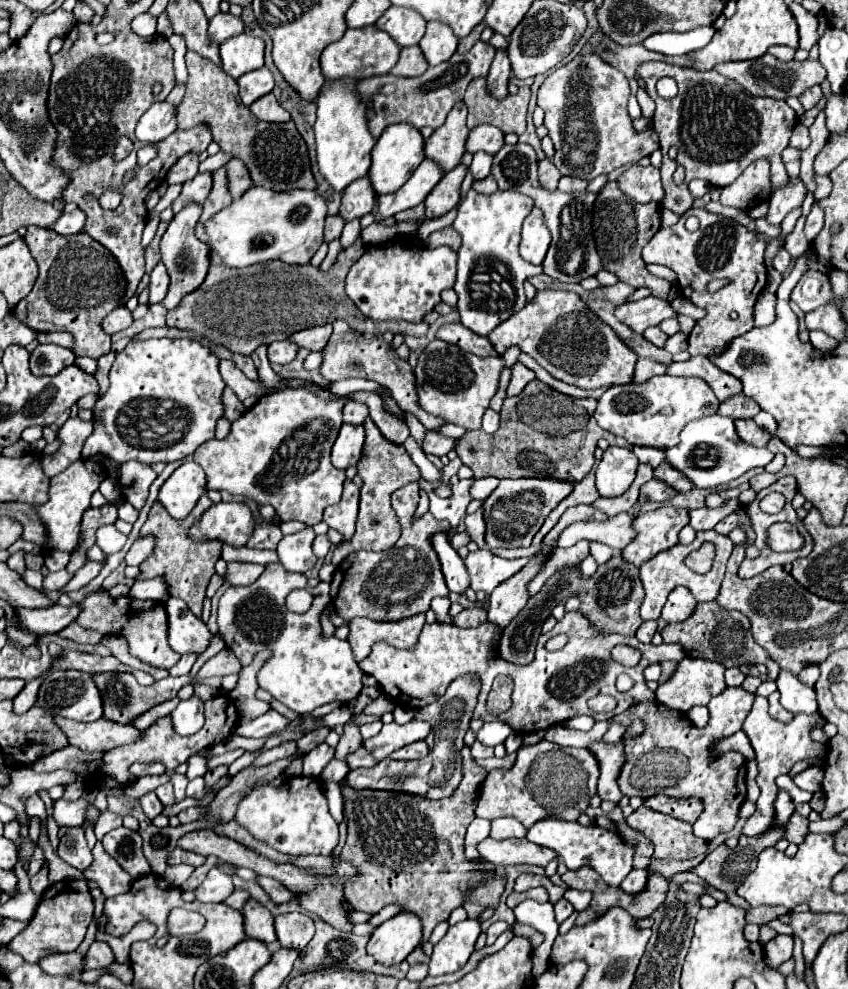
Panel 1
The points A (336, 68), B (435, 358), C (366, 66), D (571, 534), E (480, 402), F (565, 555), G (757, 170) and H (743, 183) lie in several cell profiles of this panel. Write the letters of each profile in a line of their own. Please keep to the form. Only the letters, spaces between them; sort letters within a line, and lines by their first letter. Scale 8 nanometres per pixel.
A C
B E
D
F
G H

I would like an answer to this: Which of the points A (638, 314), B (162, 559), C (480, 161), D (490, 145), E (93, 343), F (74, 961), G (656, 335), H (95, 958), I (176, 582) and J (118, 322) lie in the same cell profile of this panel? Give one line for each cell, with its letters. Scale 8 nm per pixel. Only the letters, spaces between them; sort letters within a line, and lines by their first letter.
A
B I
C
D
E
F
G
H
J

